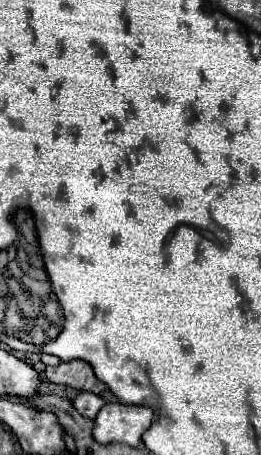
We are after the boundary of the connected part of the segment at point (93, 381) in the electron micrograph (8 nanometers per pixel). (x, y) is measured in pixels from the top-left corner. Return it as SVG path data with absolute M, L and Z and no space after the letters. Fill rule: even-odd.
M73 360L73 362L61 362L59 366L47 366L45 376L47 380L55 384L65 384L85 392L101 394L105 390L105 384L97 380L93 368L85 360Z

